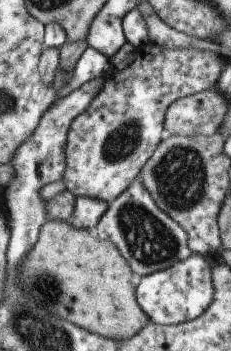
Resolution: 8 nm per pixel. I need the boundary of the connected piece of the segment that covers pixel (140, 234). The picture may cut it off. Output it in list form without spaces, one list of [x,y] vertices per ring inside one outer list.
[[[140,175],[113,203],[110,203],[107,211],[95,225],[95,233],[102,240],[111,240],[130,263],[134,273],[143,276],[173,267],[173,264],[193,254],[188,246],[188,235],[185,230],[156,206],[144,188]]]

